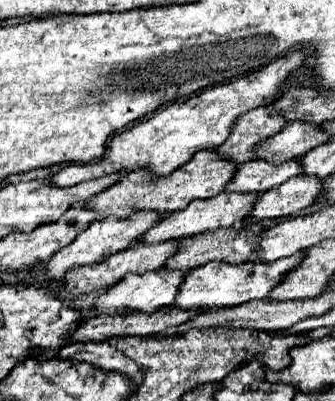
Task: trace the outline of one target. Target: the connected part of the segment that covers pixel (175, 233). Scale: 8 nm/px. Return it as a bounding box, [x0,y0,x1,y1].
[141,193,257,243]

